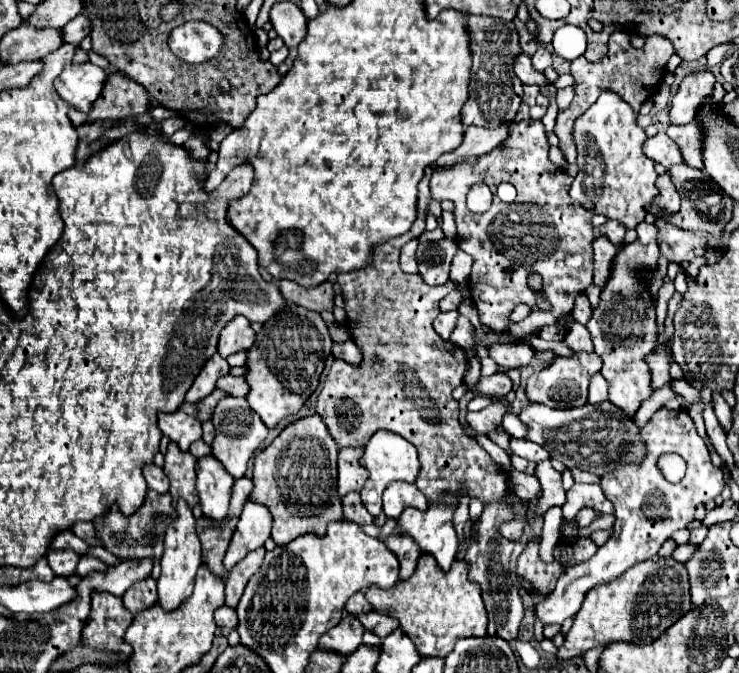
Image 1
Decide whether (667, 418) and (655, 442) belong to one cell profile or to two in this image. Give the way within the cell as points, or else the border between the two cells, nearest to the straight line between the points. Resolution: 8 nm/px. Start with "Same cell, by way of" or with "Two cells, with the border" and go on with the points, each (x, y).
Same cell, by way of (661, 430)

